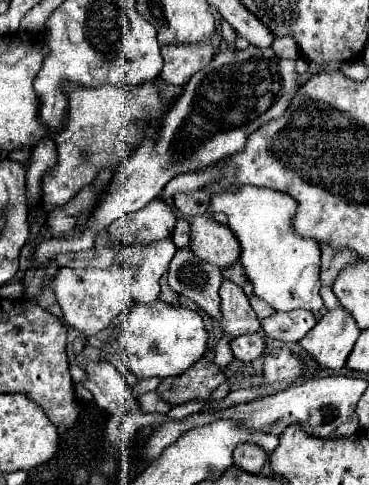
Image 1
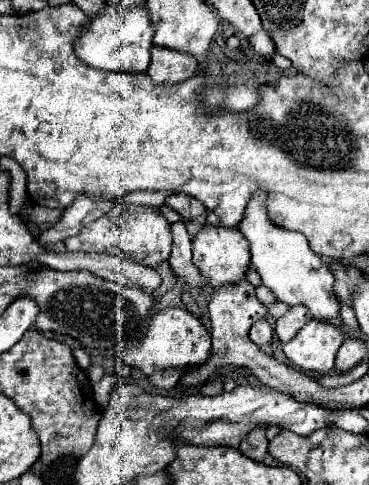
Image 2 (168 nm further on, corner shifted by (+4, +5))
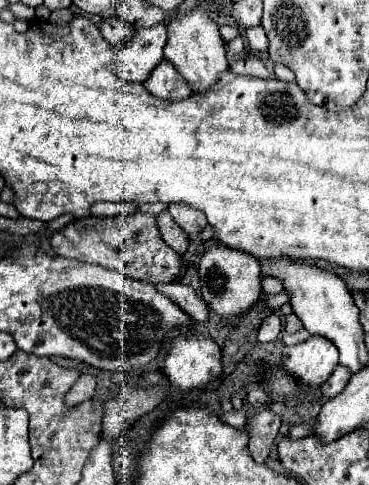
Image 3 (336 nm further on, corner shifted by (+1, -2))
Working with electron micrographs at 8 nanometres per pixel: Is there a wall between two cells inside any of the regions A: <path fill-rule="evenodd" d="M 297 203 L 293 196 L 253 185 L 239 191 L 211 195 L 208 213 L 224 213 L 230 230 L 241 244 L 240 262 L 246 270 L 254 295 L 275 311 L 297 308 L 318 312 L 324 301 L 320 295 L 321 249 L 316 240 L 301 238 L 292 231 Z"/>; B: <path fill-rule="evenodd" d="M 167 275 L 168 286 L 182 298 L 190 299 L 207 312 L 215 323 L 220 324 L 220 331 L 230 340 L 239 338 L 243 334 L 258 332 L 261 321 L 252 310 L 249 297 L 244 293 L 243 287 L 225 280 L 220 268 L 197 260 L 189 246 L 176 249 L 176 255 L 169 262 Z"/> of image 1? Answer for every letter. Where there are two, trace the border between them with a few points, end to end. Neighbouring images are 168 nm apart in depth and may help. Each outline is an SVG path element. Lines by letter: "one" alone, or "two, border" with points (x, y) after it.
A: one
B: two, border (224, 279), (217, 289), (220, 323)

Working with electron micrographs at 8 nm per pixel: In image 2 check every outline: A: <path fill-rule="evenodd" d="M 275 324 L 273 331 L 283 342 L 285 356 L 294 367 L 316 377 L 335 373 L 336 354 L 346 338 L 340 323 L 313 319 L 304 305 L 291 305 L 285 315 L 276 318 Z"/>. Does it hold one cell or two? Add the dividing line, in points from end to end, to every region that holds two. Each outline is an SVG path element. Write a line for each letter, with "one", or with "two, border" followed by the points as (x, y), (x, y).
A: two, border (312, 319), (310, 318), (289, 339), (283, 342)

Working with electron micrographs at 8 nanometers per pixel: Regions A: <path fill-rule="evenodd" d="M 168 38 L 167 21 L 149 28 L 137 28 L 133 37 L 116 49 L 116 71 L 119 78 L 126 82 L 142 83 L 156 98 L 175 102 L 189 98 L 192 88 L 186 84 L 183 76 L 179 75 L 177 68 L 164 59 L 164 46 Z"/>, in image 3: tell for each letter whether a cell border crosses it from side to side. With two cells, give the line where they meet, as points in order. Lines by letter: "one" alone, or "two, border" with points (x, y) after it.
A: two, border (163, 58), (151, 71), (141, 82)

